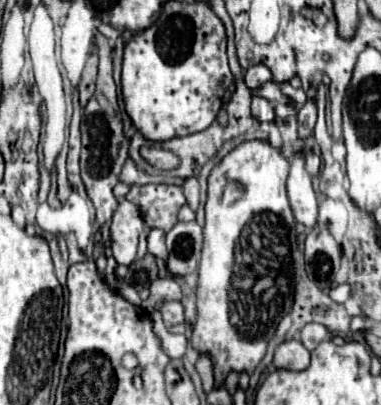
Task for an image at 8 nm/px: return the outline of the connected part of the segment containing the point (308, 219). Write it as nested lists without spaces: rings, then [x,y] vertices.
[[[303,151],[293,155],[291,171],[287,179],[287,195],[289,195],[289,203],[295,219],[311,229],[317,223],[317,197],[313,191],[311,175],[305,169]]]

